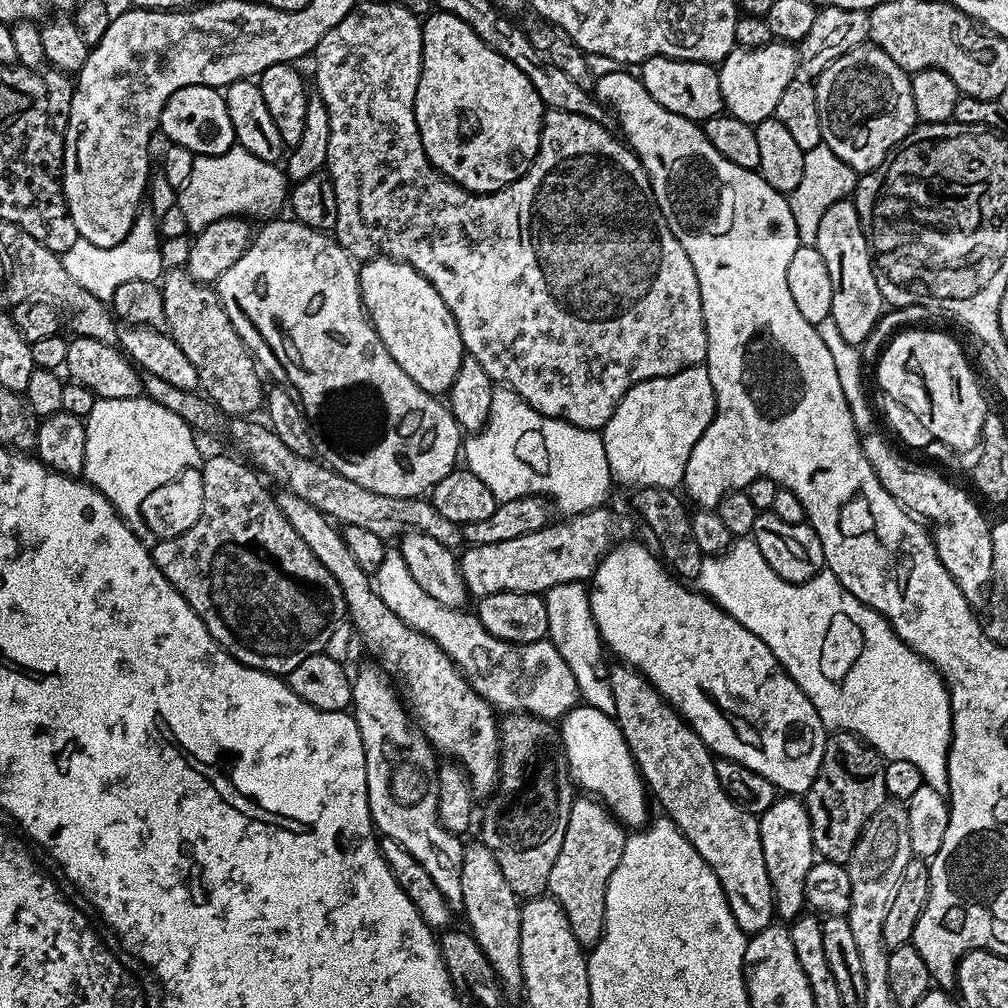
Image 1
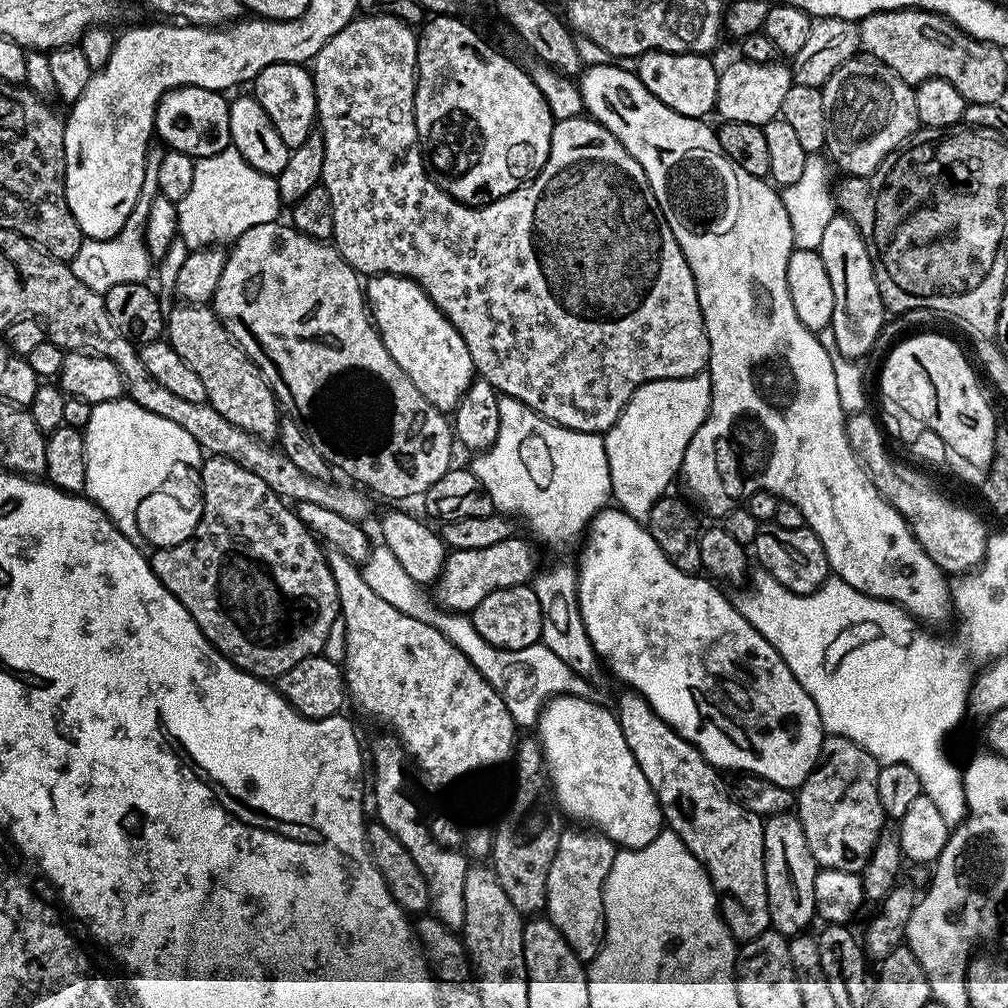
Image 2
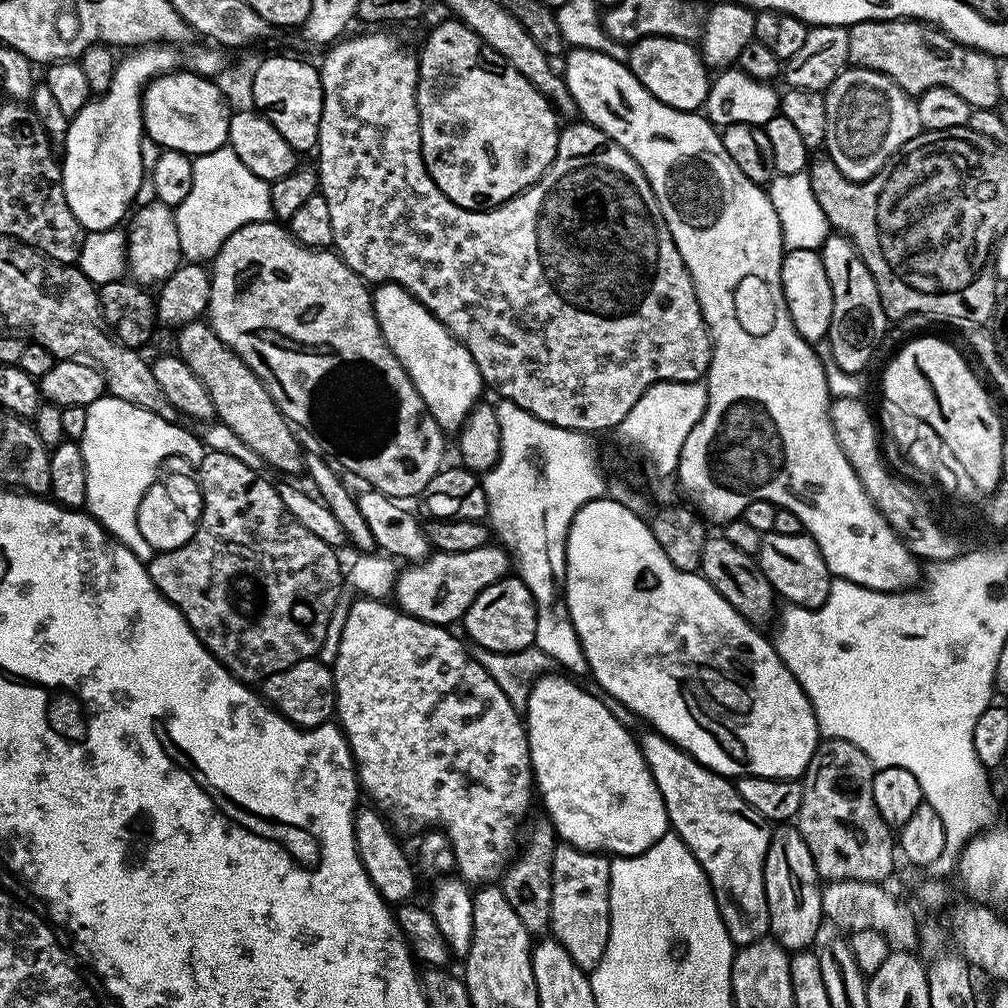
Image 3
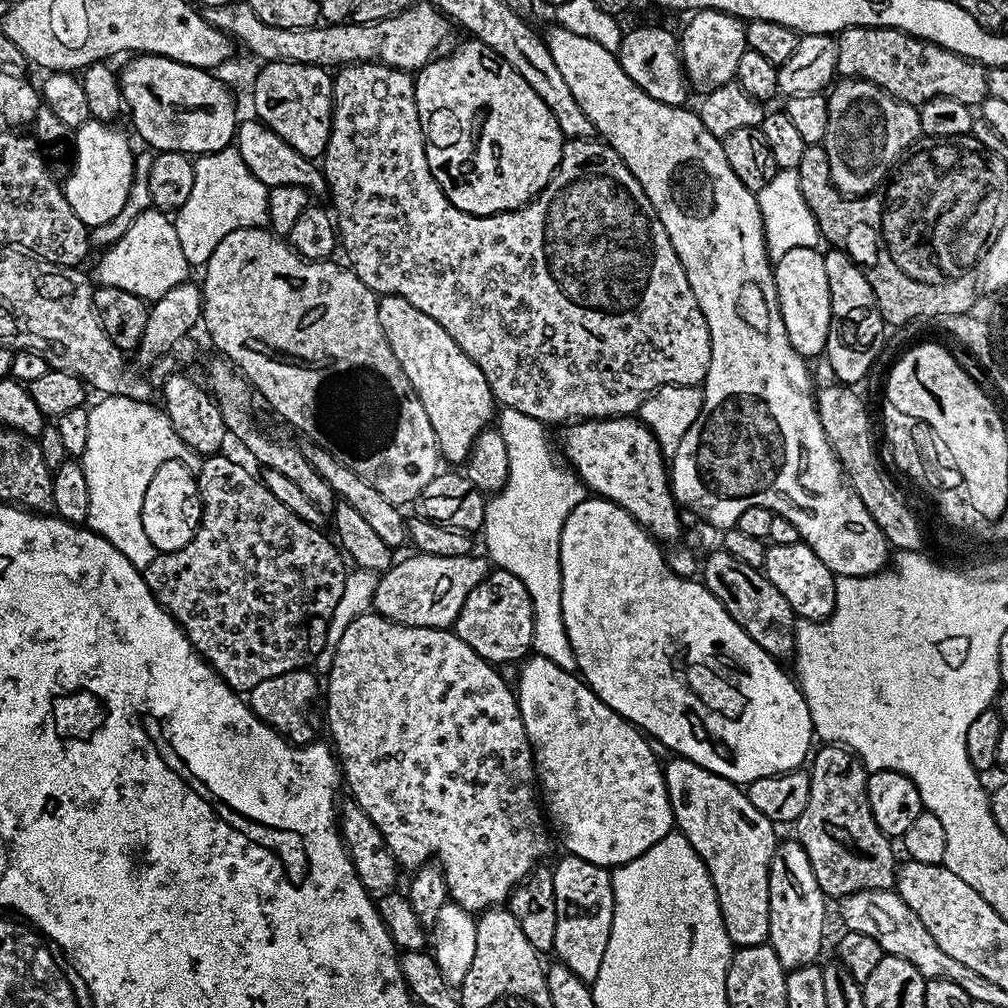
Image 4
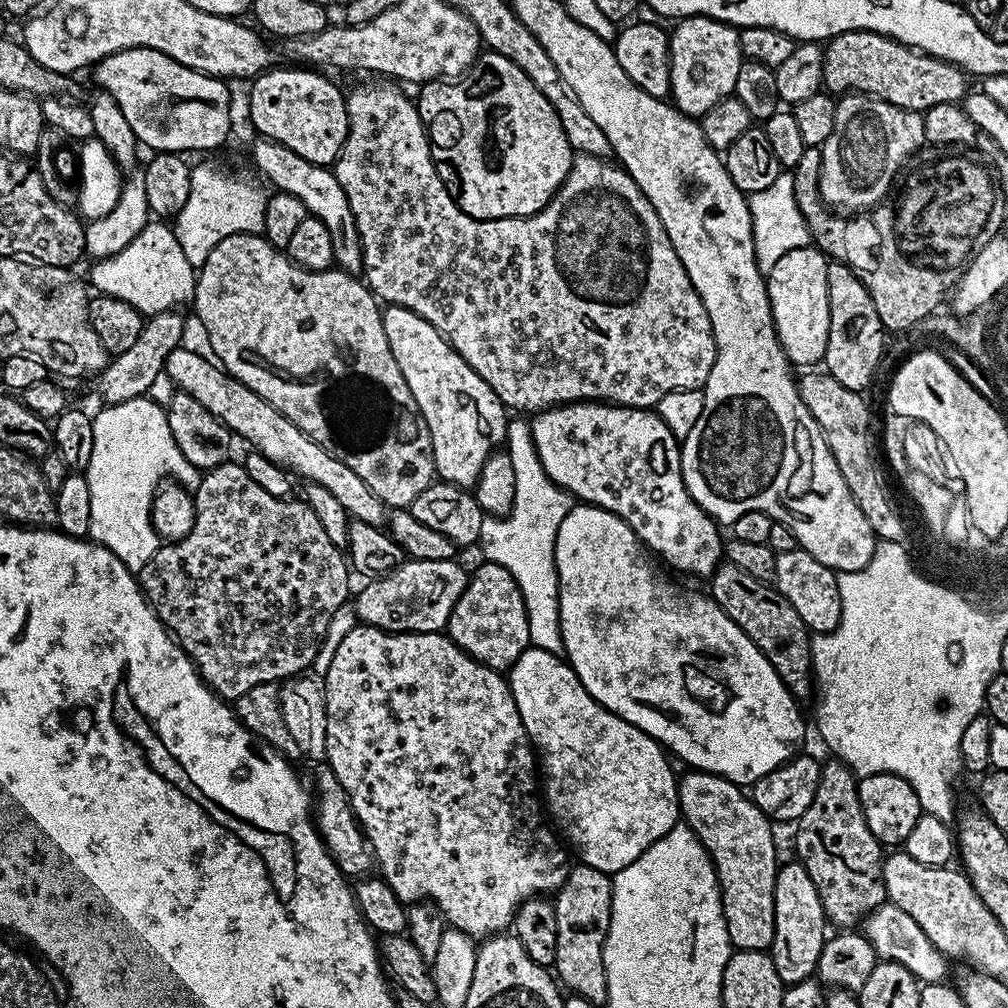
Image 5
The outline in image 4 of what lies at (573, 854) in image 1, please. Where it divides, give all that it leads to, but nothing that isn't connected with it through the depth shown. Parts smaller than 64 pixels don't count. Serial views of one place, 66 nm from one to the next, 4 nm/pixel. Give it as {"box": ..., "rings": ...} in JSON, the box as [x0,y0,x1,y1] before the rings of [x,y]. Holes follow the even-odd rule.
{"box":[552,854,614,982],"rings":[[[571,854],[561,857],[552,868],[554,906],[558,910],[552,952],[578,979],[591,982],[598,978],[598,970],[602,970],[602,954],[606,954],[606,942],[610,942],[614,922],[612,872],[594,862],[586,862],[586,858]]]}

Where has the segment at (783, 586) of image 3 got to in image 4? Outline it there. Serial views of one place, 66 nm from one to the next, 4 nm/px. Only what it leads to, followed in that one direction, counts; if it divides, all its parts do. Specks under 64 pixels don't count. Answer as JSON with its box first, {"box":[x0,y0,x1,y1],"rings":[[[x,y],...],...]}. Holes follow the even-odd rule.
{"box":[762,542,838,622],"rings":[[[803,542],[794,546],[772,544],[768,548],[762,571],[771,584],[778,586],[778,594],[782,594],[786,602],[790,602],[790,606],[801,621],[819,622],[832,615],[836,605],[838,577],[828,569],[826,562],[822,562],[822,558],[818,558],[818,554],[814,554],[814,550],[810,550],[808,544]]]}

